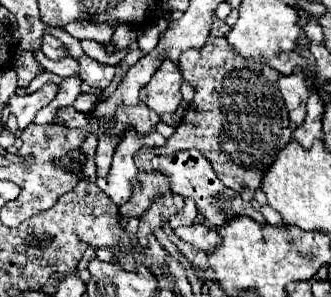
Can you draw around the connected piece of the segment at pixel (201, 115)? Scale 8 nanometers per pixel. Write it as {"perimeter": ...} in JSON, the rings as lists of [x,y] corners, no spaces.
{"perimeter":[[[215,18],[205,46],[201,50],[187,50],[179,58],[181,72],[185,80],[195,88],[195,96],[189,102],[175,134],[163,148],[141,148],[135,154],[135,164],[139,168],[139,180],[143,186],[133,190],[129,202],[119,208],[125,218],[141,218],[155,202],[155,198],[171,191],[169,178],[151,168],[153,156],[195,148],[211,162],[223,184],[237,190],[249,202],[255,190],[261,188],[267,168],[289,144],[293,126],[287,116],[283,98],[279,96],[277,80],[281,74],[269,64],[257,60],[241,60],[241,56],[235,56],[235,50],[225,40],[229,30],[231,26],[225,20]]]}

